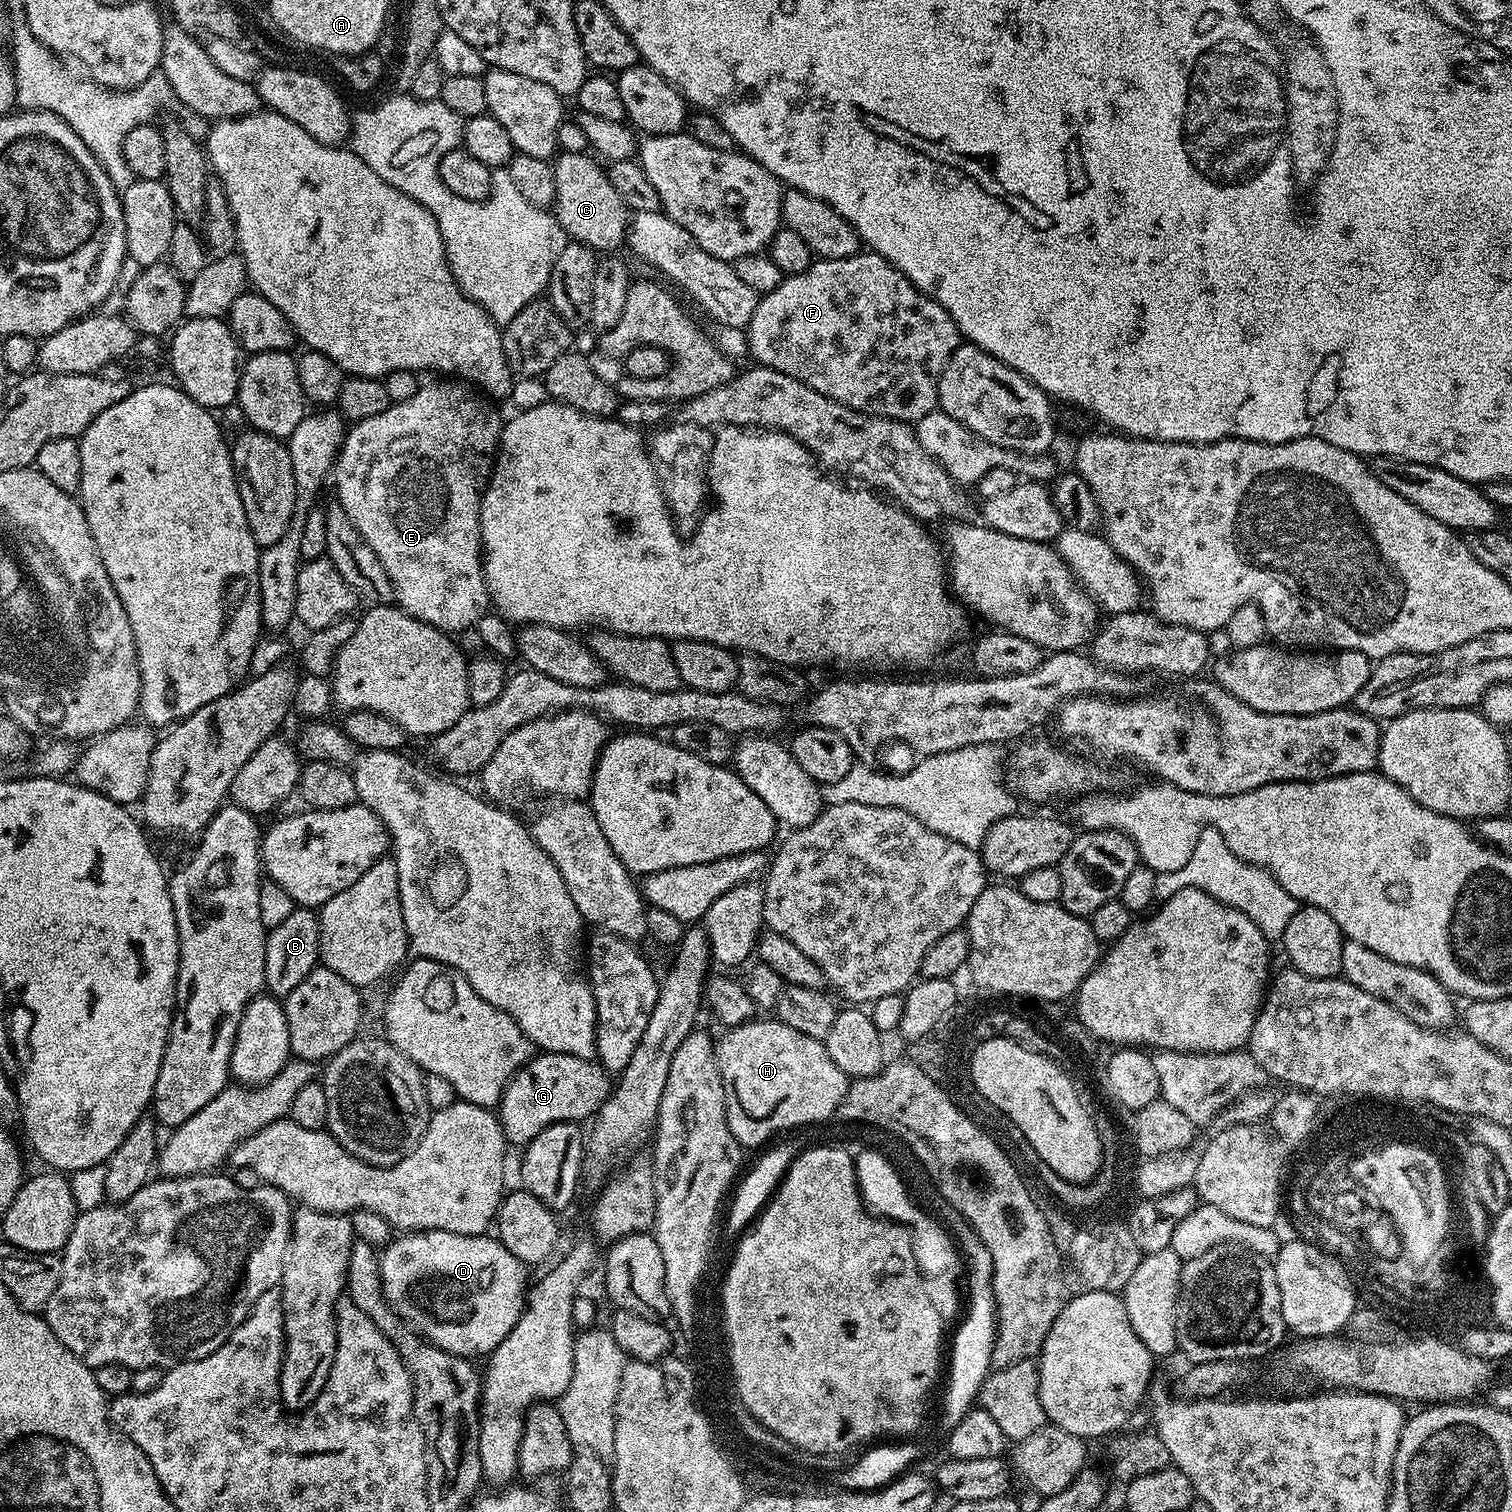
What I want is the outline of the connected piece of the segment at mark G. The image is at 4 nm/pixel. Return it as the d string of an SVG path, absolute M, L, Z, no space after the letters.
M541 1051L520 1067L504 1088L498 1105L504 1139L509 1145L526 1146L543 1128L552 1124L587 1121L606 1103L613 1087L610 1073L595 1059Z

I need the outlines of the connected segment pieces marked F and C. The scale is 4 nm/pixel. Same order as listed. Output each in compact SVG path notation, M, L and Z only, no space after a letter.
M861 250L857 256L850 258L838 258L837 260L817 259L809 268L802 270L802 274L784 276L780 284L774 290L763 293L760 296L758 306L750 318L746 329L748 335L748 348L757 365L765 368L773 368L782 374L790 374L790 378L798 378L810 390L818 390L826 398L834 402L842 402L842 406L850 406L859 412L865 412L871 416L885 416L891 420L907 420L915 422L926 414L937 411L938 382L944 373L944 367L948 359L959 348L962 337L954 318L942 307L937 300L931 300L923 292L919 292L908 279L899 272L886 258L871 250Z
M560 152L555 157L554 167L556 169L556 198L554 201L556 223L562 225L564 231L575 243L586 244L600 254L615 253L616 247L625 243L630 223L630 209L622 202L618 190L610 182L605 165L595 155L588 152L578 154Z

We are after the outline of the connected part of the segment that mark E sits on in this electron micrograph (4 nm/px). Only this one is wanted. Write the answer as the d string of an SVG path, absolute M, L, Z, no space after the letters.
M448 382L452 384L425 383L414 394L414 398L407 402L389 403L382 414L374 414L374 418L357 420L347 429L344 444L340 448L339 456L334 467L334 480L336 478L336 492L338 503L344 507L346 514L358 526L362 538L378 554L382 566L386 566L386 574L390 574L392 585L396 591L395 603L404 611L409 612L416 620L439 628L441 632L457 634L463 628L475 629L479 619L489 611L490 601L488 587L484 581L484 561L480 546L480 500L484 497L484 485L492 477L492 465L496 463L496 454L500 446L500 429L502 419L496 413L491 399L485 398L475 387L464 382Z

